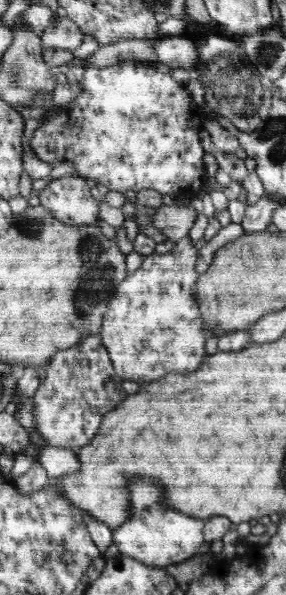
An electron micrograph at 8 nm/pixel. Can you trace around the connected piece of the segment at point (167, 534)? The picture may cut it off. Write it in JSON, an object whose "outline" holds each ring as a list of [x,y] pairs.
{"outline":[[[137,476],[129,480],[127,484],[130,494],[130,517],[125,524],[112,530],[112,542],[119,549],[119,553],[125,554],[151,567],[166,567],[170,564],[177,564],[199,554],[201,550],[207,547],[204,539],[205,520],[195,519],[187,516],[175,509],[165,510],[163,505],[163,488],[161,484],[155,484],[147,476]]]}

